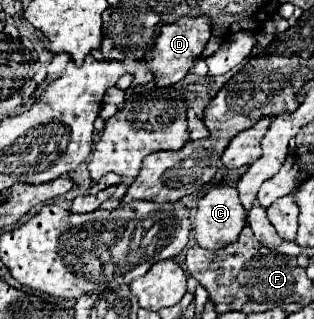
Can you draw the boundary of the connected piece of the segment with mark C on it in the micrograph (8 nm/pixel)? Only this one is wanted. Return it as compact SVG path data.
M217 186L201 200L195 214L195 240L201 248L219 250L235 242L247 226L247 212L231 186Z

